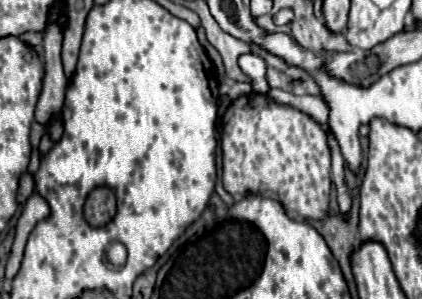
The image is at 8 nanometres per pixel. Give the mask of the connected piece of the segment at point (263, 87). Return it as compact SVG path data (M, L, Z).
M241 54L239 56L239 68L245 76L251 78L253 92L267 94L269 92L269 82L267 82L267 62L259 54Z

